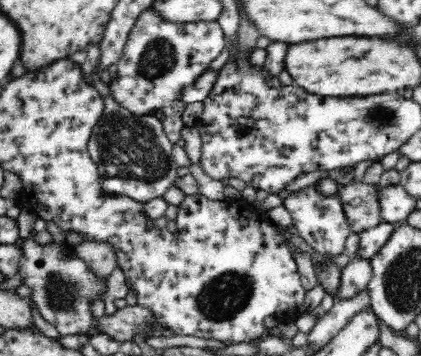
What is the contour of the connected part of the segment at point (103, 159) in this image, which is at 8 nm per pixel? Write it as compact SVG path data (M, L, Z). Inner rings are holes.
M107 82L109 86L109 95L104 96L104 112L103 115L99 118L99 121L93 126L92 134L90 135L88 141L88 152L91 154L92 160L97 164L98 171L100 174L101 186L105 192L110 194L118 195L119 197L127 197L134 199L135 201L141 202L142 204L155 199L156 197L163 197L163 195L175 184L178 177L177 163L173 161L172 154L172 141L167 137L167 134L164 130L164 125L161 123L161 120L157 119L156 115L137 115L128 109L125 109L114 97L112 91L110 91L110 82Z

